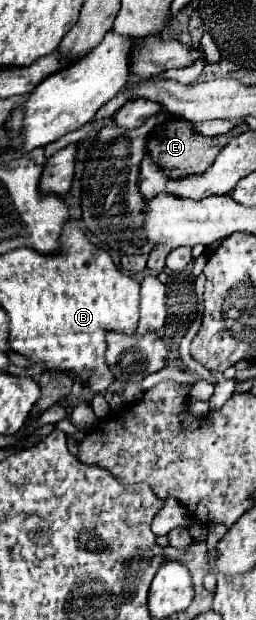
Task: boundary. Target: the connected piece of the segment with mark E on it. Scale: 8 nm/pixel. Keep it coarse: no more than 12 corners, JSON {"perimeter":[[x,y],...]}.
{"perimeter":[[170,119],[146,151],[170,177],[204,173],[228,135]]}

